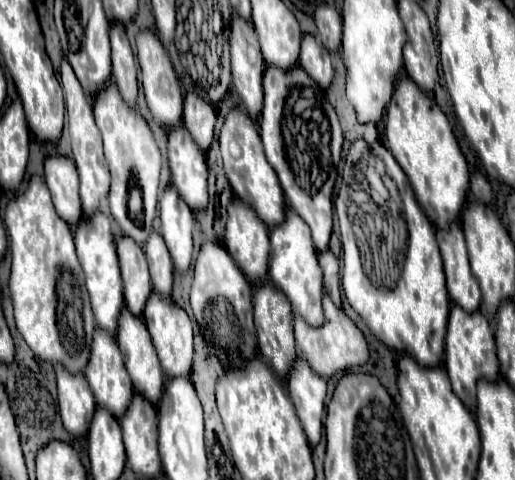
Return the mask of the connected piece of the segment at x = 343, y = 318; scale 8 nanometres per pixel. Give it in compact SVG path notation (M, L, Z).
M327 294L323 296L323 310L325 310L325 324L321 328L311 328L303 318L295 316L295 342L299 356L317 372L321 378L331 378L335 372L345 370L349 366L361 366L369 360L369 348L361 334L361 330L349 320L349 316L337 308Z

